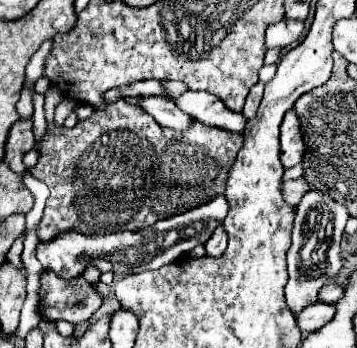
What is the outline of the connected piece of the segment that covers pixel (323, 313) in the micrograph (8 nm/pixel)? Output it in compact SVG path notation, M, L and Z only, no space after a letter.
M316 302L316 304L310 304L310 308L304 308L296 316L296 324L302 332L314 332L322 328L328 320L332 320L332 316L334 316L334 306Z

